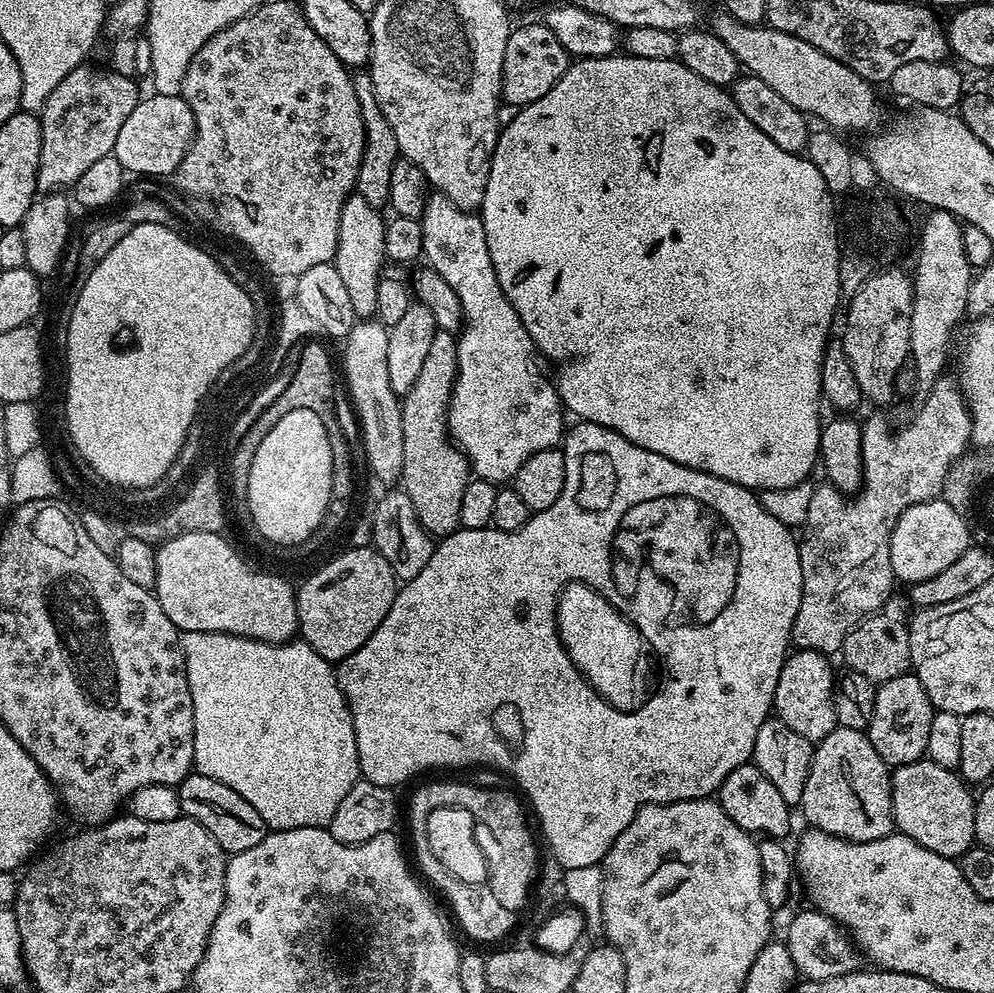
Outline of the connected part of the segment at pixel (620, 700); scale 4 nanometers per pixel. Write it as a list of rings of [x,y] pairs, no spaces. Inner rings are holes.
[[[572,581],[557,600],[556,627],[568,657],[588,680],[588,684],[608,704],[631,711],[634,702],[636,670],[644,650],[643,637],[636,625],[603,595],[580,581]]]

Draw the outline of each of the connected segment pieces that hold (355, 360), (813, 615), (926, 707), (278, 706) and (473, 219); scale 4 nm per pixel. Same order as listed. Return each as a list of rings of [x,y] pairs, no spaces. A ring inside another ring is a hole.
[[[375,318],[357,319],[343,344],[344,380],[348,383],[348,396],[356,407],[356,416],[360,419],[368,468],[380,480],[399,481],[404,461],[400,413],[402,400],[394,390],[390,390],[390,373],[386,370],[388,328]]]
[[[940,378],[936,385],[930,390],[928,395],[923,397],[920,409],[916,412],[916,417],[909,422],[905,428],[900,428],[897,432],[892,432],[892,428],[880,416],[872,416],[867,421],[863,421],[860,429],[860,437],[862,438],[862,462],[864,463],[864,482],[860,486],[860,491],[855,493],[851,498],[844,498],[840,504],[840,525],[836,528],[836,499],[838,493],[834,485],[821,482],[813,487],[810,494],[810,511],[806,514],[806,522],[802,529],[802,539],[800,545],[800,561],[802,562],[802,602],[798,606],[798,614],[794,618],[794,626],[792,627],[792,644],[797,649],[805,648],[806,650],[814,650],[815,652],[823,652],[825,654],[839,653],[844,647],[844,640],[848,637],[849,632],[860,623],[866,616],[870,616],[881,611],[880,608],[888,600],[888,595],[892,592],[892,584],[894,585],[894,577],[892,575],[892,567],[890,566],[890,534],[894,530],[894,526],[898,522],[900,515],[910,506],[918,506],[927,500],[937,499],[944,491],[944,483],[946,476],[953,463],[960,459],[969,447],[972,437],[972,416],[968,412],[968,404],[964,401],[964,393],[960,391],[955,379],[946,380]],[[836,540],[840,543],[840,560],[836,560]]]
[[[911,672],[890,678],[876,689],[874,714],[867,726],[868,737],[878,754],[890,766],[925,759],[930,742],[930,722],[934,709],[922,682]]]
[[[186,632],[183,633],[182,643],[190,698],[194,706],[195,771],[230,786],[230,790],[246,798],[246,802],[250,802],[250,806],[254,806],[254,810],[262,814],[262,822],[266,822],[269,830],[285,832],[295,828],[327,828],[342,798],[346,798],[346,794],[350,794],[356,781],[361,779],[358,742],[354,738],[354,722],[346,698],[336,685],[335,667],[329,661],[323,660],[300,638],[286,644],[267,644],[261,640],[247,640],[245,636],[231,636],[225,632]]]
[[[432,194],[428,197],[424,215],[419,221],[424,239],[423,259],[427,267],[442,274],[450,290],[458,294],[458,302],[464,315],[464,325],[456,341],[456,381],[448,403],[448,435],[468,457],[468,467],[479,479],[500,486],[516,477],[522,462],[526,462],[530,454],[555,448],[561,443],[566,423],[564,424],[565,413],[562,411],[560,394],[557,385],[553,381],[551,384],[540,373],[540,368],[532,357],[534,345],[530,334],[526,326],[522,326],[506,294],[502,294],[502,286],[498,286],[498,274],[494,270],[494,262],[490,262],[486,230],[479,215],[454,206],[450,198]]]

